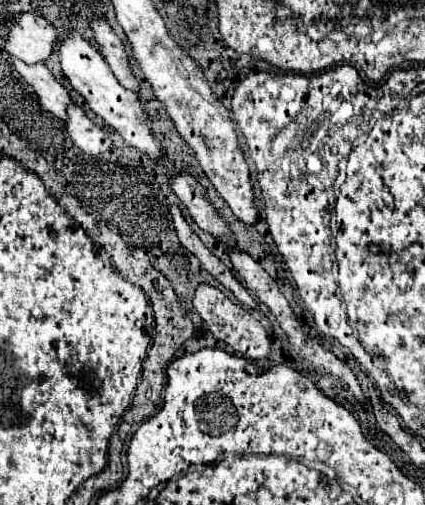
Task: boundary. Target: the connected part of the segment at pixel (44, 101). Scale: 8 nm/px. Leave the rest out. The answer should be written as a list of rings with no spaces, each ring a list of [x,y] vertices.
[[[23,61],[23,71],[19,75],[35,91],[41,109],[45,109],[47,113],[51,113],[59,119],[65,119],[65,107],[71,103],[71,97],[69,97],[67,89],[61,83],[57,83],[57,79],[51,75],[51,71],[47,75],[47,67],[43,63],[27,65]]]

